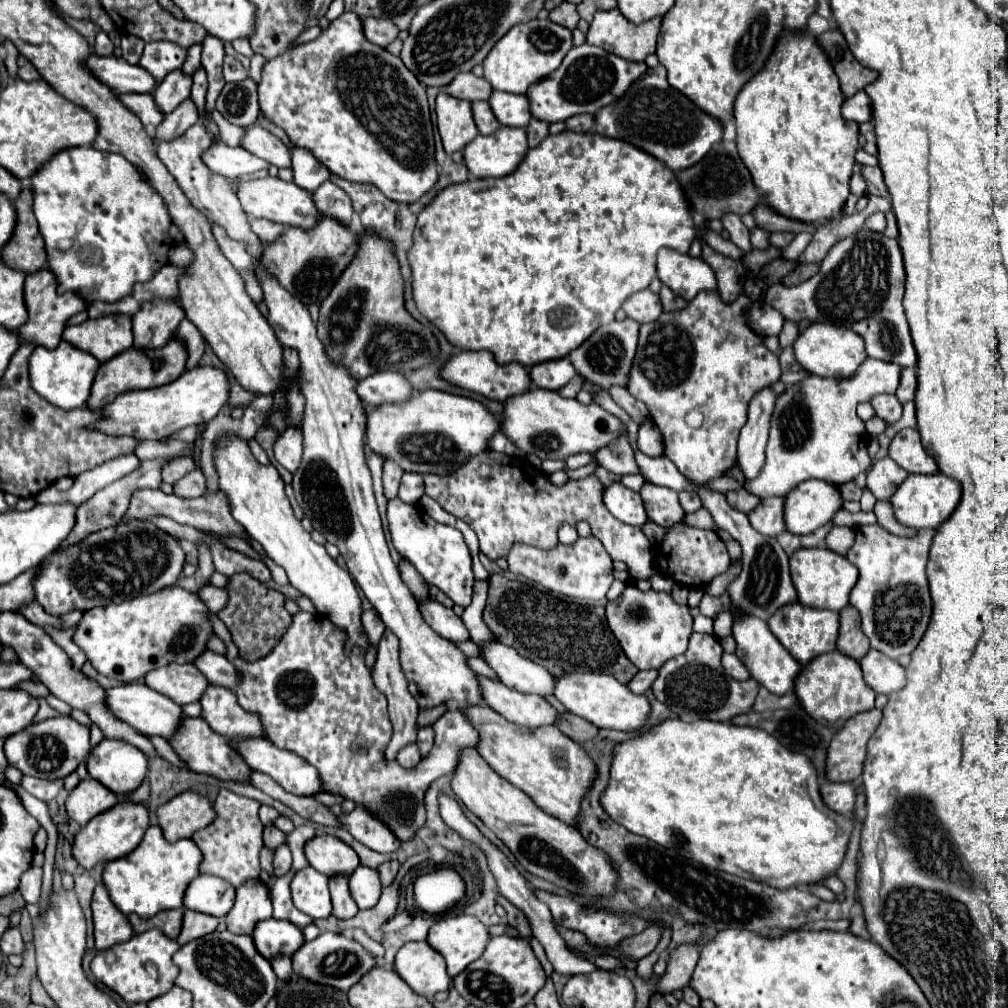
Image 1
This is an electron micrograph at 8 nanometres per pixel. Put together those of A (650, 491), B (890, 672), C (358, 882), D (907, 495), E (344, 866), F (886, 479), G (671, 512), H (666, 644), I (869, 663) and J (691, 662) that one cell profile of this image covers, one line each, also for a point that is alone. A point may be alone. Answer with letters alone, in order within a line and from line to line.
A G
B I
C
D
E
F
H
J

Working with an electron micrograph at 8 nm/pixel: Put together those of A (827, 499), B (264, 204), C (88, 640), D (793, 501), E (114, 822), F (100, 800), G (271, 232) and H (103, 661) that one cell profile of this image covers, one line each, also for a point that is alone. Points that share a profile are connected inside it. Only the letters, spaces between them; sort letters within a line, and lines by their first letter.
A D
B
C H
E
F
G

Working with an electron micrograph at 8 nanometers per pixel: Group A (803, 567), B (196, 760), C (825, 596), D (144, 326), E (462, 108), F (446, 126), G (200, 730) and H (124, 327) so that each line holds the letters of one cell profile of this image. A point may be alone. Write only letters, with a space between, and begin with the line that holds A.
A C
B G
D
E F
H

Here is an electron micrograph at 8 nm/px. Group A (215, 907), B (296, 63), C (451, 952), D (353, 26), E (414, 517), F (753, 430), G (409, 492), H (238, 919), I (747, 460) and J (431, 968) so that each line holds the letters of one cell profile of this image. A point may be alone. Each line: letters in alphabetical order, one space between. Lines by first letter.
A
B D
C
E
F I
G
H
J

